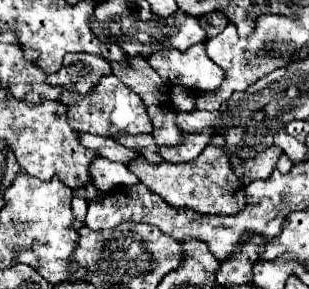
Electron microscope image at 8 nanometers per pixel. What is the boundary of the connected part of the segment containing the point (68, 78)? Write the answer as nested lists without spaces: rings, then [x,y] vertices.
[[[82,53],[82,69],[60,69],[54,75],[48,75],[48,85],[58,85],[68,91],[86,95],[94,85],[98,85],[100,77],[110,75],[110,63],[104,57]]]

